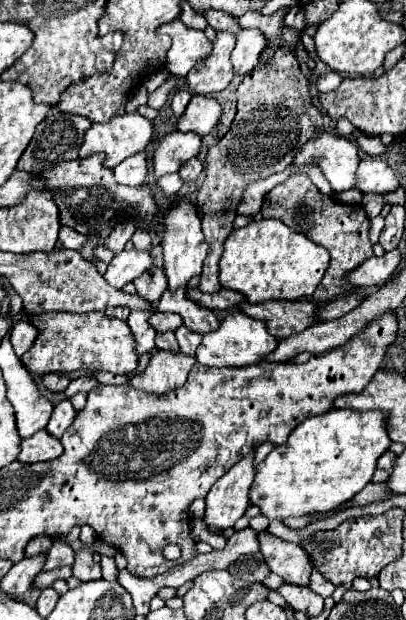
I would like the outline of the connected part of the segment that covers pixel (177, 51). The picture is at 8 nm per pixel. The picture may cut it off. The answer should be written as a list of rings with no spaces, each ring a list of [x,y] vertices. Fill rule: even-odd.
[[[179,18],[169,24],[159,26],[157,34],[169,34],[173,40],[173,44],[167,52],[165,66],[177,78],[185,78],[187,72],[191,68],[195,68],[197,62],[201,58],[209,56],[209,52],[211,52],[211,42],[205,36],[205,32],[185,26]]]

